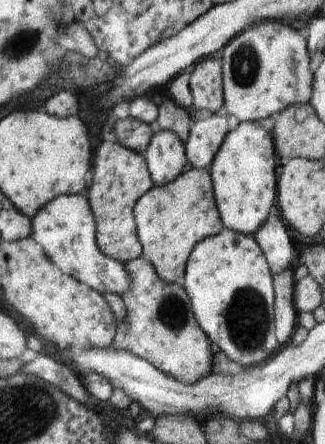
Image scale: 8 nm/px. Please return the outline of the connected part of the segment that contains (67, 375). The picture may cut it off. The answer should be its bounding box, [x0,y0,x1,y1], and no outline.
[23,355,89,404]

